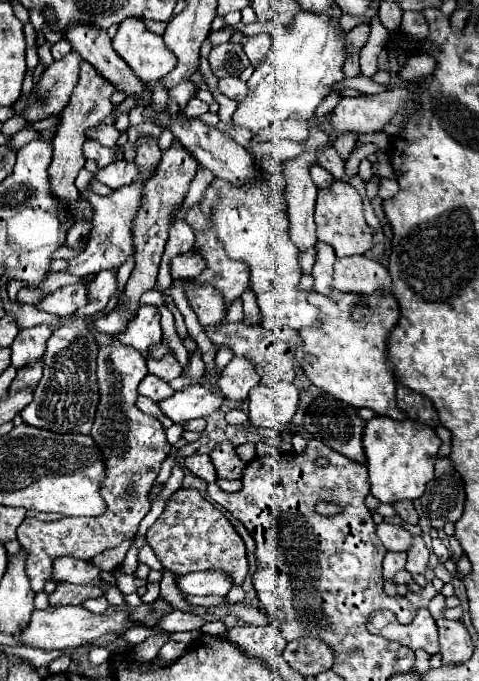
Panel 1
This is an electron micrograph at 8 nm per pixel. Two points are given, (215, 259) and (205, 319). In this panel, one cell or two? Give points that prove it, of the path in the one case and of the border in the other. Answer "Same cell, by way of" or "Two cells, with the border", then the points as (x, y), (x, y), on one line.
Two cells, with the border (190, 280), (193, 286), (209, 285), (215, 287), (218, 291), (220, 291), (221, 295), (225, 297), (227, 310)

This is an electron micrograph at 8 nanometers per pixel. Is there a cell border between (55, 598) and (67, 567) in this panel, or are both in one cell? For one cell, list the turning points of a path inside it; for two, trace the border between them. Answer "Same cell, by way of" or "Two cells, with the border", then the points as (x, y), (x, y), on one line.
Two cells, with the border (58, 583), (70, 582), (75, 583), (76, 585), (102, 584)

